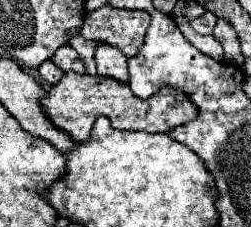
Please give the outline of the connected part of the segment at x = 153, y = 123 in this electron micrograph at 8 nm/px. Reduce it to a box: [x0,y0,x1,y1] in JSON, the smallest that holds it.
[41,72,197,142]

